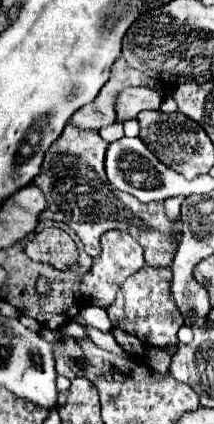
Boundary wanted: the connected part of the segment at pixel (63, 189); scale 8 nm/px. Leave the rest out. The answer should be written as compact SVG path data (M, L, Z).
M72 121L66 125L62 135L46 151L42 173L32 181L32 185L36 183L46 197L46 209L38 215L38 219L66 223L80 237L84 251L90 257L98 255L98 237L110 229L118 229L130 233L144 247L144 259L150 267L170 265L176 251L176 243L172 241L176 223L164 213L162 201L140 203L134 195L110 185L104 173L106 147L108 143L98 131L82 131L80 127L74 127Z

